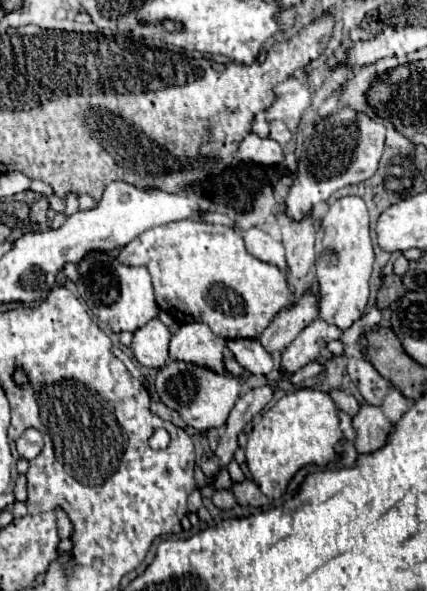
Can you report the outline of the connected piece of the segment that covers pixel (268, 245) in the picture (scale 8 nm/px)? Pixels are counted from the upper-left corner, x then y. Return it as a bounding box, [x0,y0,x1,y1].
[243,228,287,272]

